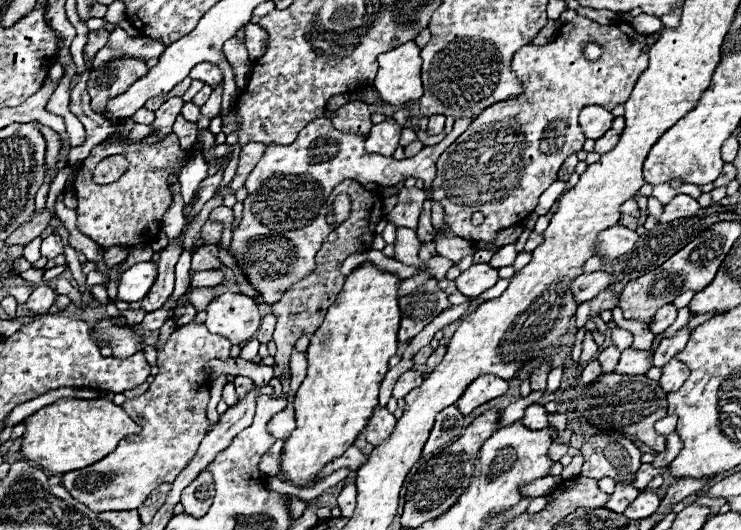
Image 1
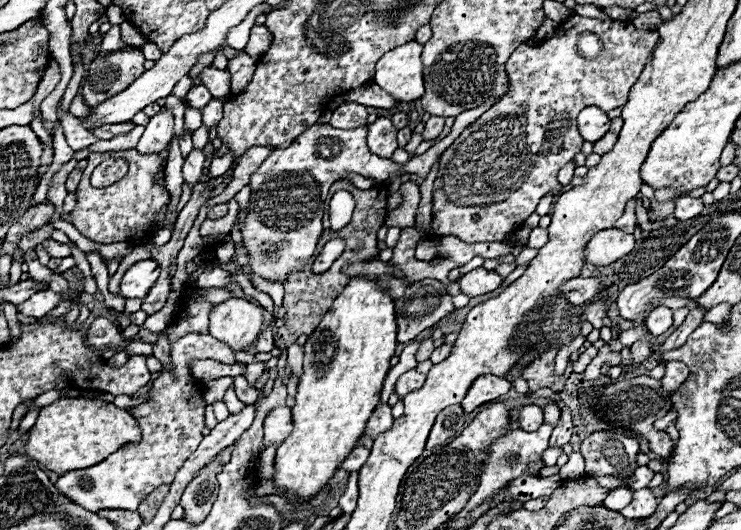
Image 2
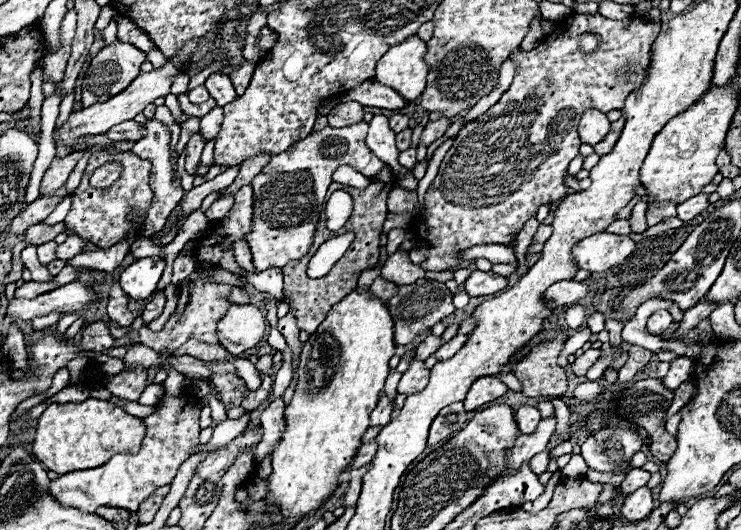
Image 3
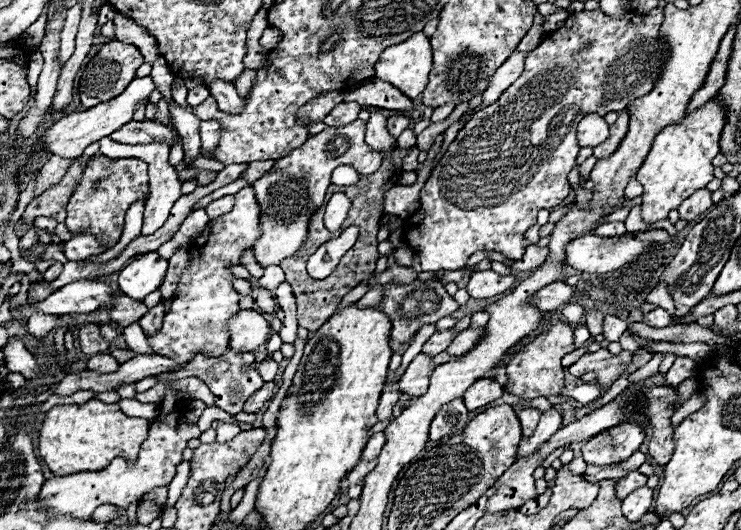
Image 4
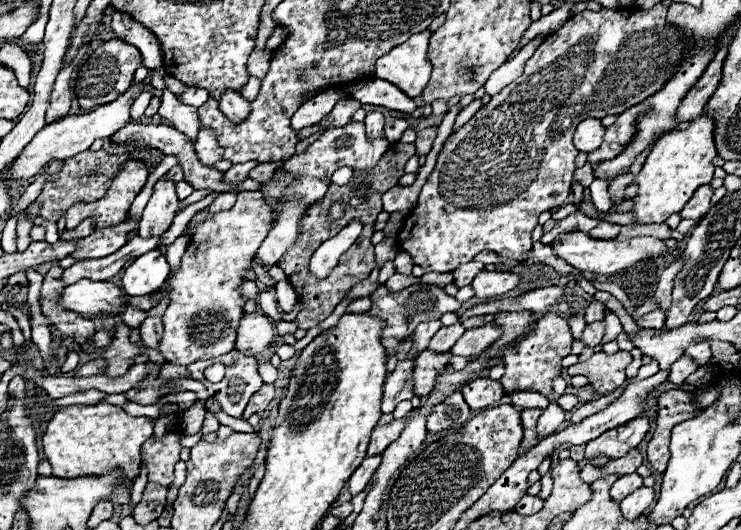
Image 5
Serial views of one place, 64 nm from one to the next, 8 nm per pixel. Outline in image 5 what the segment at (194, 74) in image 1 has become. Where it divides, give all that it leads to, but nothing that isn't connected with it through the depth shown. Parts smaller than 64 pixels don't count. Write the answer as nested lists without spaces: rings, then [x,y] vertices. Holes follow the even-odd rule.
[[[224,92],[220,98],[220,110],[234,122],[240,124],[242,120],[246,120],[246,116],[250,114],[250,102],[246,98],[242,98],[238,92]]]

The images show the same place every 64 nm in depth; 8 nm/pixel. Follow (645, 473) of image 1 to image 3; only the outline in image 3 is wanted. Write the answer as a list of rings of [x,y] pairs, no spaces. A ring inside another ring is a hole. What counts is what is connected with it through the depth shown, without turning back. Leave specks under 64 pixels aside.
[[[634,468],[634,470],[628,472],[628,476],[624,478],[624,482],[620,484],[620,492],[622,494],[630,494],[630,492],[646,486],[648,480],[650,480],[650,472],[646,472],[642,468]]]

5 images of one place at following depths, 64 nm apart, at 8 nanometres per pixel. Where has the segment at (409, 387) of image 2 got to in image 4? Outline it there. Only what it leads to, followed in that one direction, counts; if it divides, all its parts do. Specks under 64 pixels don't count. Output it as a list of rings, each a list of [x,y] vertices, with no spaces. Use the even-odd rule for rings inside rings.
[[[418,354],[406,372],[400,378],[400,390],[410,396],[422,396],[428,390],[430,384],[430,374],[434,372],[436,364],[432,364],[432,356],[428,354]]]

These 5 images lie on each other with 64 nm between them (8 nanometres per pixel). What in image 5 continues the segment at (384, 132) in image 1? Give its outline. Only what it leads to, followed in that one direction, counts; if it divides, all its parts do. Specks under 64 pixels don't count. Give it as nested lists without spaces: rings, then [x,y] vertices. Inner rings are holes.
[[[366,112],[364,126],[366,126],[366,134],[368,134],[370,138],[382,136],[382,128],[384,128],[384,116],[382,116],[380,112]]]

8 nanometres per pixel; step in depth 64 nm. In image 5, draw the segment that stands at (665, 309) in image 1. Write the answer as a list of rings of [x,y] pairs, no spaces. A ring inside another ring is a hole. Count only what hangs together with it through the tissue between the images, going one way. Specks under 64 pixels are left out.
[[[654,310],[654,312],[648,312],[644,314],[642,318],[634,320],[638,326],[642,328],[650,328],[650,330],[662,330],[664,328],[664,310]]]

